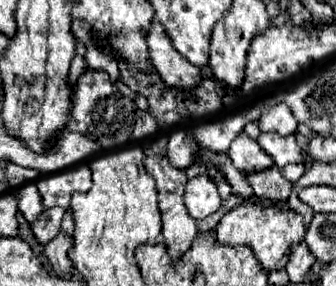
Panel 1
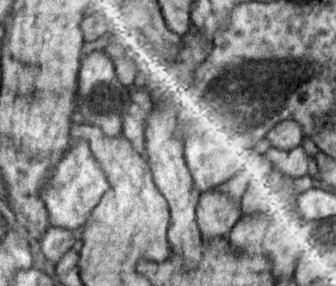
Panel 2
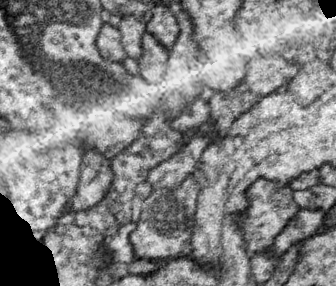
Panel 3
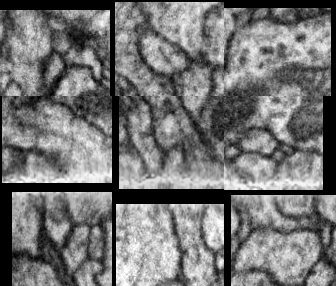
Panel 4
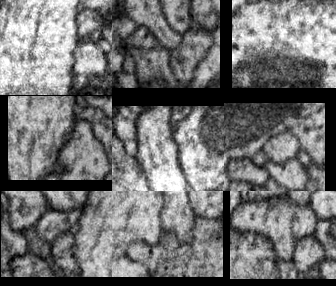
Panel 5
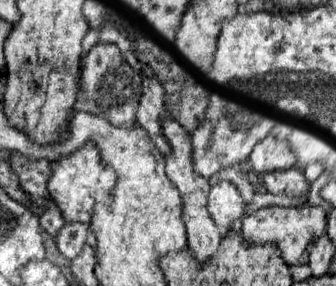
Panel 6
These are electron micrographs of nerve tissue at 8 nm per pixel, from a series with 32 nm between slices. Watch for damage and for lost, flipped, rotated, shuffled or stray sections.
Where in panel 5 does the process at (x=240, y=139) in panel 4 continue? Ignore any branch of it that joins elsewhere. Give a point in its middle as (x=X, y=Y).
(x=282, y=148)

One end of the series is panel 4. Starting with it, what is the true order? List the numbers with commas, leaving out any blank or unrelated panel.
4, 3, 1, 6, 2, 5

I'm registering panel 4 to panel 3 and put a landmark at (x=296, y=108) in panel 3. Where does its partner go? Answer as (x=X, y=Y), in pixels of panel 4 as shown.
(x=156, y=277)

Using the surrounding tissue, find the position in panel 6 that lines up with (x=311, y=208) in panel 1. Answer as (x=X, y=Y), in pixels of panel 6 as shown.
(x=331, y=203)

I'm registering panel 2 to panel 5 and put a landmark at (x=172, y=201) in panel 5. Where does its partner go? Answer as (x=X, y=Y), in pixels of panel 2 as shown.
(x=179, y=217)

